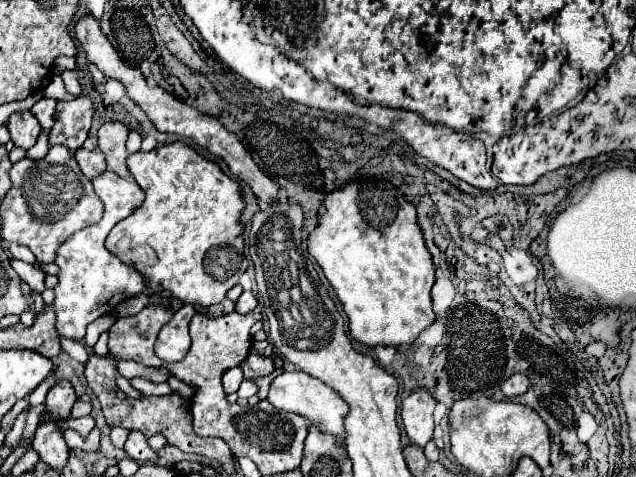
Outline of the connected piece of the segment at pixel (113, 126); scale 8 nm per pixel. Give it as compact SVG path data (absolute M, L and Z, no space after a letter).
M105 122L99 128L99 150L107 156L109 168L119 174L121 178L131 178L131 172L127 170L127 150L125 142L129 136L129 128L121 122Z

